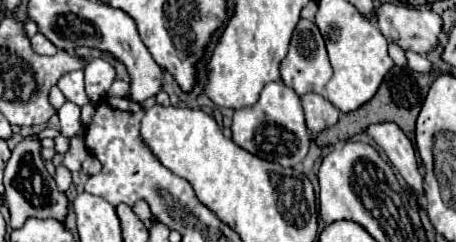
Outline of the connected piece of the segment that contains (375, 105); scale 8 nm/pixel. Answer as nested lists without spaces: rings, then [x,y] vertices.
[[[393,66],[387,72],[387,76],[385,76],[383,84],[379,86],[377,94],[369,102],[365,102],[361,108],[357,108],[355,112],[341,114],[339,122],[333,128],[325,128],[325,132],[321,132],[317,136],[317,144],[319,146],[327,146],[327,144],[333,144],[337,140],[347,140],[349,136],[363,132],[369,124],[373,124],[373,122],[385,122],[385,120],[397,122],[403,128],[403,132],[407,134],[407,138],[415,140],[415,120],[417,120],[417,114],[421,110],[421,104],[423,104],[427,92],[429,92],[429,86],[431,86],[433,80],[435,80],[433,74],[419,74],[419,72],[411,70],[411,68]]]

